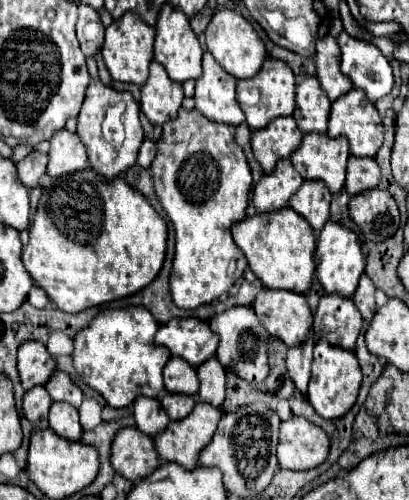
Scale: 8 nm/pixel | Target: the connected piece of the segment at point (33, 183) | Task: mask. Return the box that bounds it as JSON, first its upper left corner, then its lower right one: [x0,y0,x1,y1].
[16,151,48,189]

